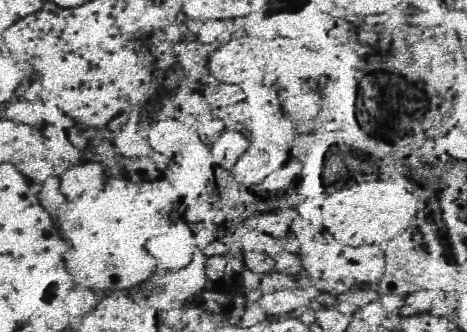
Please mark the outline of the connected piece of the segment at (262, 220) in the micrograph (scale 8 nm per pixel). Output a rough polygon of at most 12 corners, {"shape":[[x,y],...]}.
{"shape":[[278,212],[260,214],[260,232],[286,238],[288,220]]}

